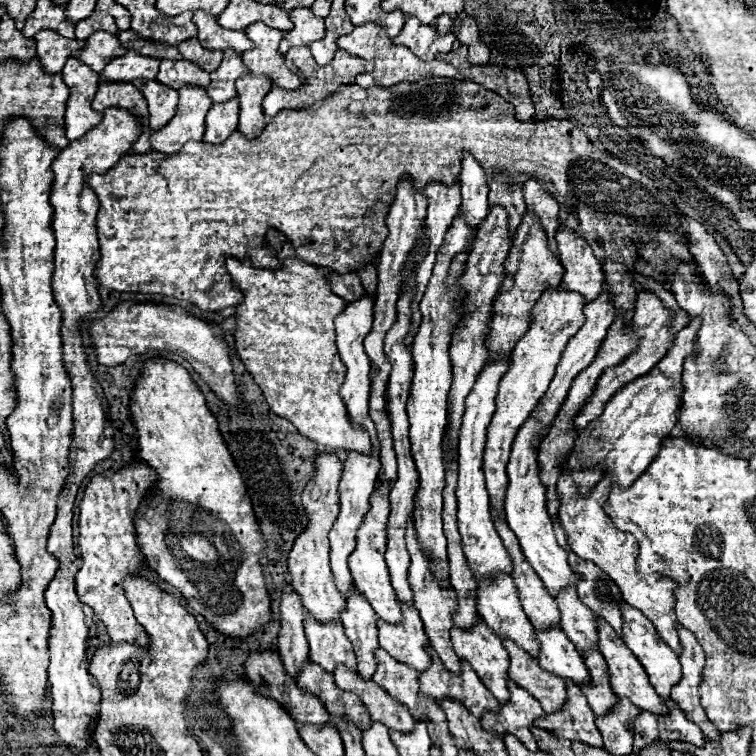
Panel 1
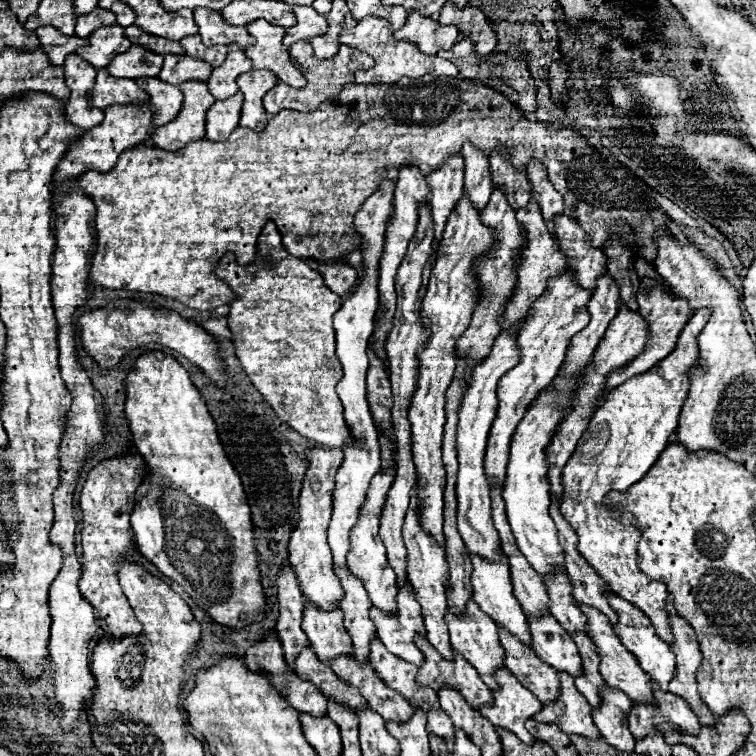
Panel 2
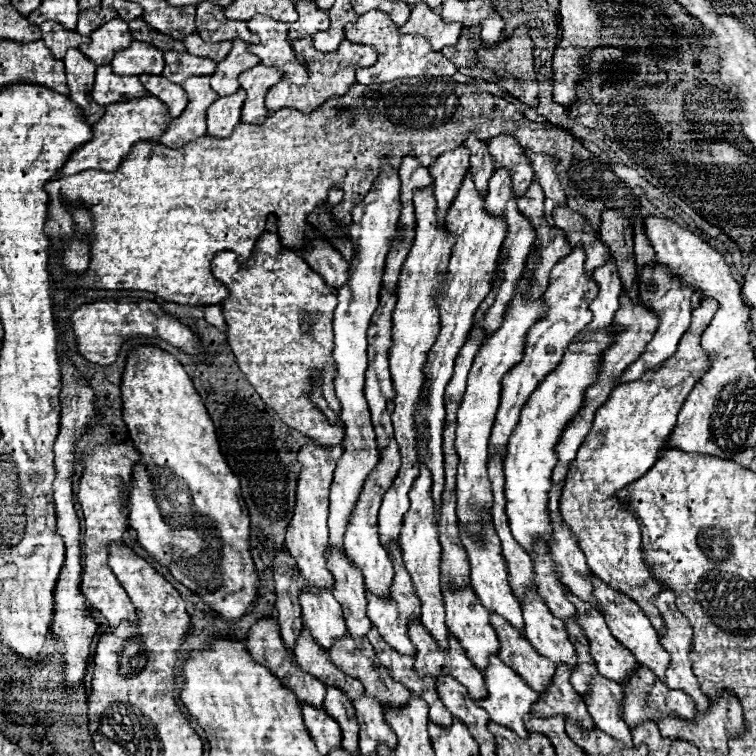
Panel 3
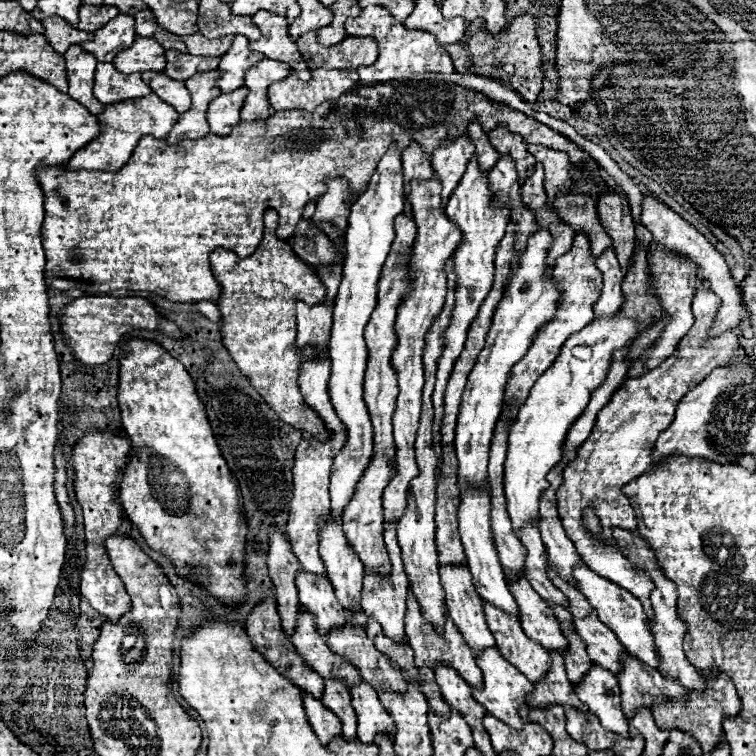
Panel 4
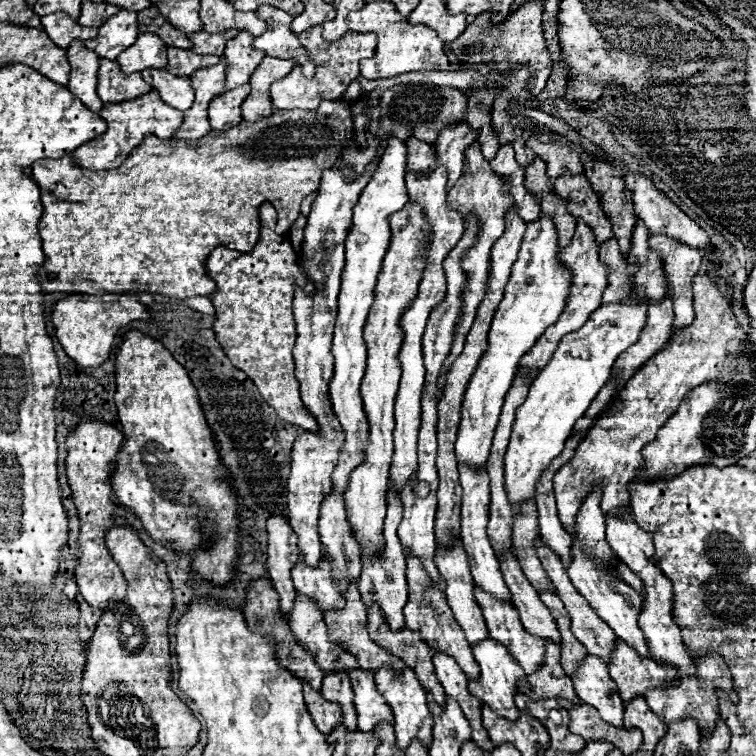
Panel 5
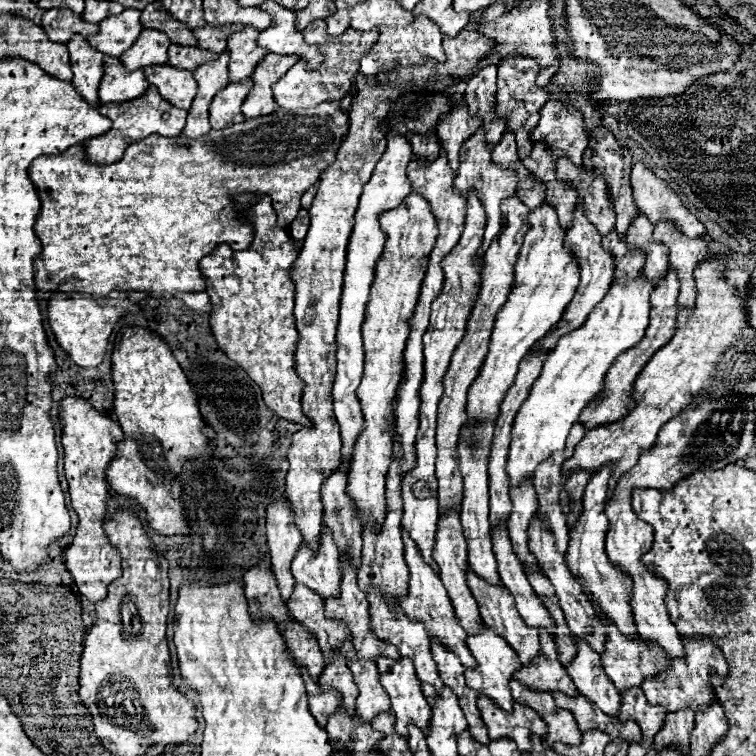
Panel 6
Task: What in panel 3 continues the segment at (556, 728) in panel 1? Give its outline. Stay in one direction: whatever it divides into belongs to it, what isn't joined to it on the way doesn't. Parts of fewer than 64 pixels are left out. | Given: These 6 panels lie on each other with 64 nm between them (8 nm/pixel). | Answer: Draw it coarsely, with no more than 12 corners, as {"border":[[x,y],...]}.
{"border":[[556,666],[546,692],[534,702],[536,718],[566,714],[582,728],[594,726],[570,668]]}

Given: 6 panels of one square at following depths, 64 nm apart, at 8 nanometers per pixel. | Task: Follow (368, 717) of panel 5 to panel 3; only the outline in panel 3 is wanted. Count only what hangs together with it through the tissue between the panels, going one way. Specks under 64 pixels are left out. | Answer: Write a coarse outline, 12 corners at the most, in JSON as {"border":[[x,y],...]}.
{"border":[[362,692],[354,700],[362,754],[378,742],[396,748],[396,734],[376,698]]}

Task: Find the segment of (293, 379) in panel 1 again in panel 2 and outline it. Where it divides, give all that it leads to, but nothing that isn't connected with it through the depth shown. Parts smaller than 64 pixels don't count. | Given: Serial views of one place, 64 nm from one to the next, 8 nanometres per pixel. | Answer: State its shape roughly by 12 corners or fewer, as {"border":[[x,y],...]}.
{"border":[[224,254],[236,358],[278,418],[352,444],[340,296],[296,256]]}

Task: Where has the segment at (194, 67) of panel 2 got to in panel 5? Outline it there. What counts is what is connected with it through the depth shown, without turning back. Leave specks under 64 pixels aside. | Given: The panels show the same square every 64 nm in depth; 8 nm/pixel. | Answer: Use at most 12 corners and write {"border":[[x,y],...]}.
{"border":[[168,46],[168,72],[190,76],[218,64],[216,56]]}

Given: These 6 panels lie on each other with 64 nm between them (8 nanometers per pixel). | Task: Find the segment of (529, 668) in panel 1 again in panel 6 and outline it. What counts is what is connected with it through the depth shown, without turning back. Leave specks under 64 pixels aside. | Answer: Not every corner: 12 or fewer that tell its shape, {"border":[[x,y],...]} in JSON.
{"border":[[466,570],[482,620],[528,664],[538,630],[522,622],[504,584]]}

